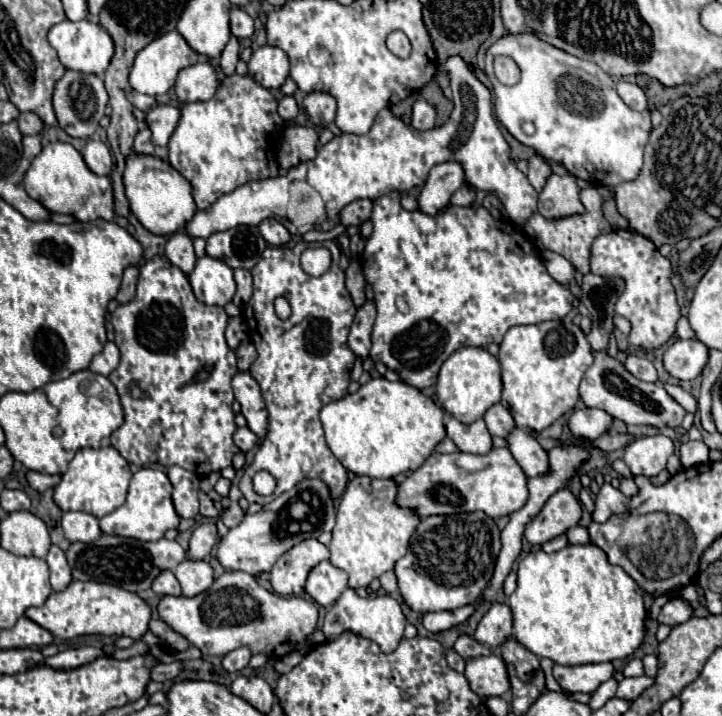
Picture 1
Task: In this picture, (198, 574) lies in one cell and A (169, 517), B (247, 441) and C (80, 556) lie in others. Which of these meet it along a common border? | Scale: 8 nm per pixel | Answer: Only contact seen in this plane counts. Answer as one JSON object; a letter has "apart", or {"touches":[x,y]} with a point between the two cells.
{"A":"apart","B":"apart","C":{"touches":[180,562]}}

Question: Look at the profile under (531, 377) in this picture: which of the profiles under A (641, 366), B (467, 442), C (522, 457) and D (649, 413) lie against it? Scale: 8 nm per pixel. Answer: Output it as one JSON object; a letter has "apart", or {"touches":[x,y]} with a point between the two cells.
{"A":"apart","B":"apart","C":{"touches":[522,428]},"D":{"touches":[585,373]}}

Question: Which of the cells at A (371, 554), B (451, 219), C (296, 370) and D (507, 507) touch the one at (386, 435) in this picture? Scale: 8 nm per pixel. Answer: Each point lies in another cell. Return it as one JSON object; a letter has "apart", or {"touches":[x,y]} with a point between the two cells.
{"A":{"touches":[373,477]},"B":{"touches":[409,384]},"C":{"touches":[325,437]},"D":{"touches":[423,461]}}

